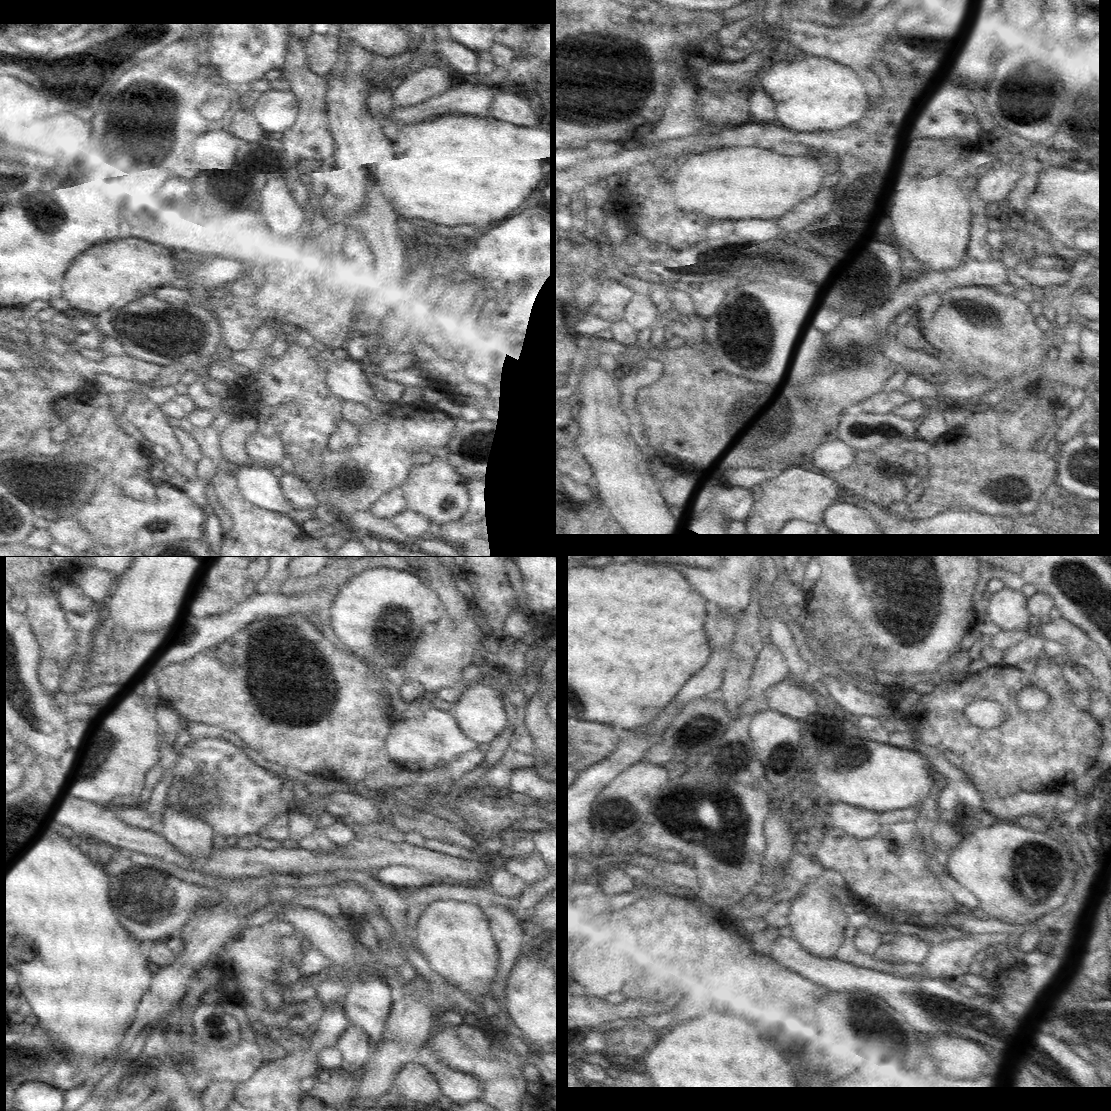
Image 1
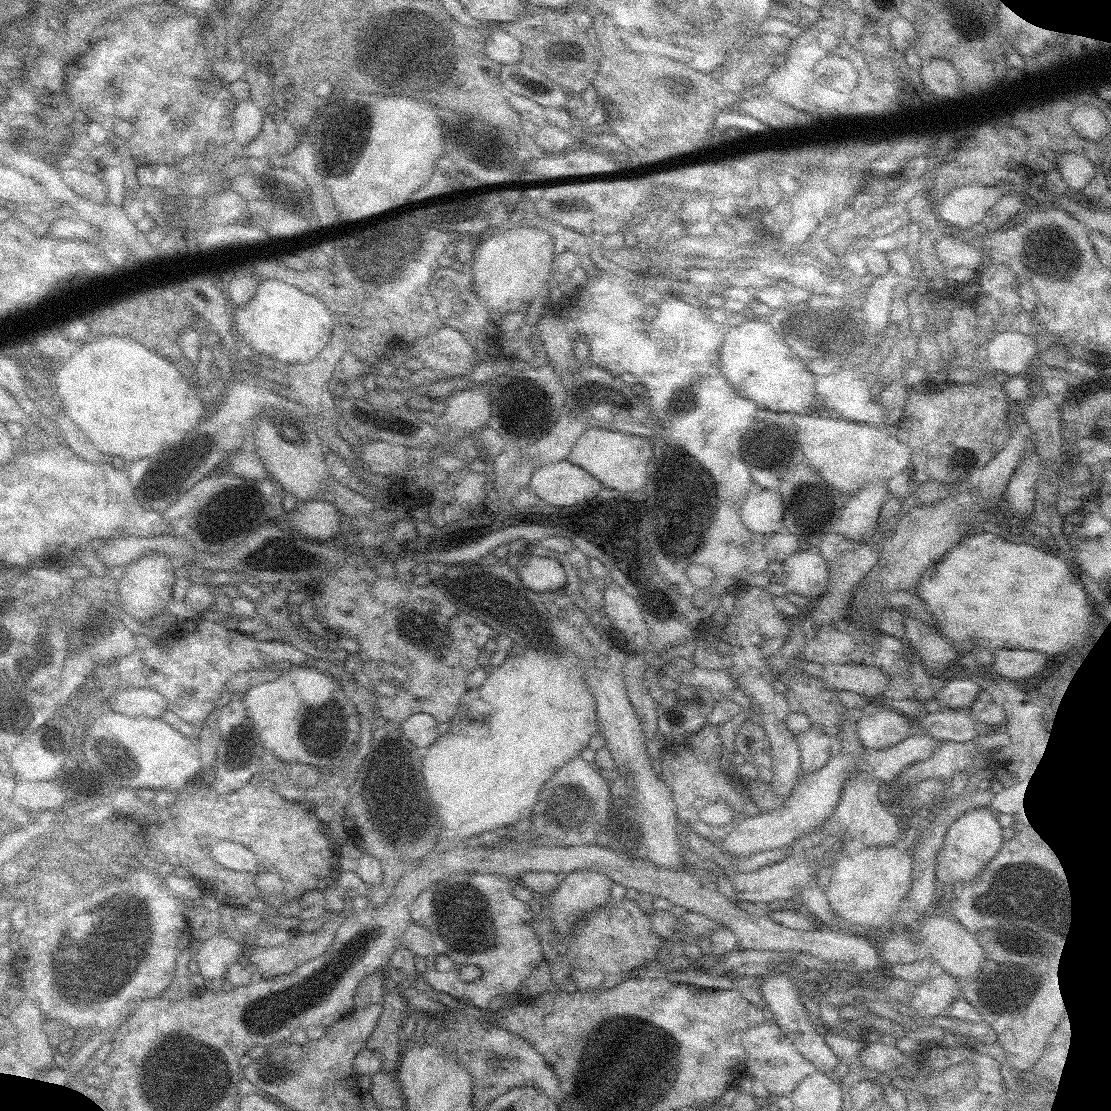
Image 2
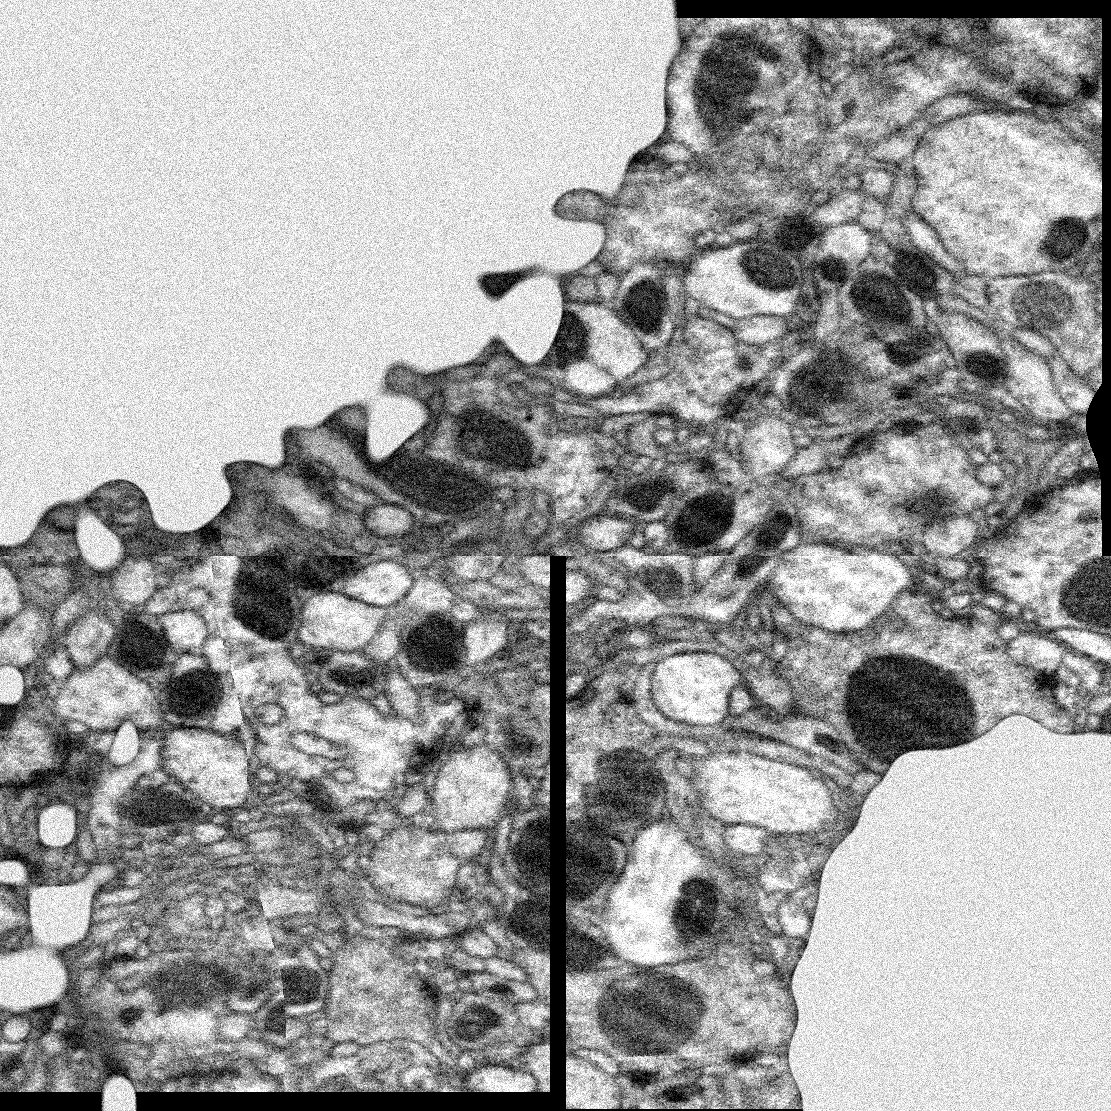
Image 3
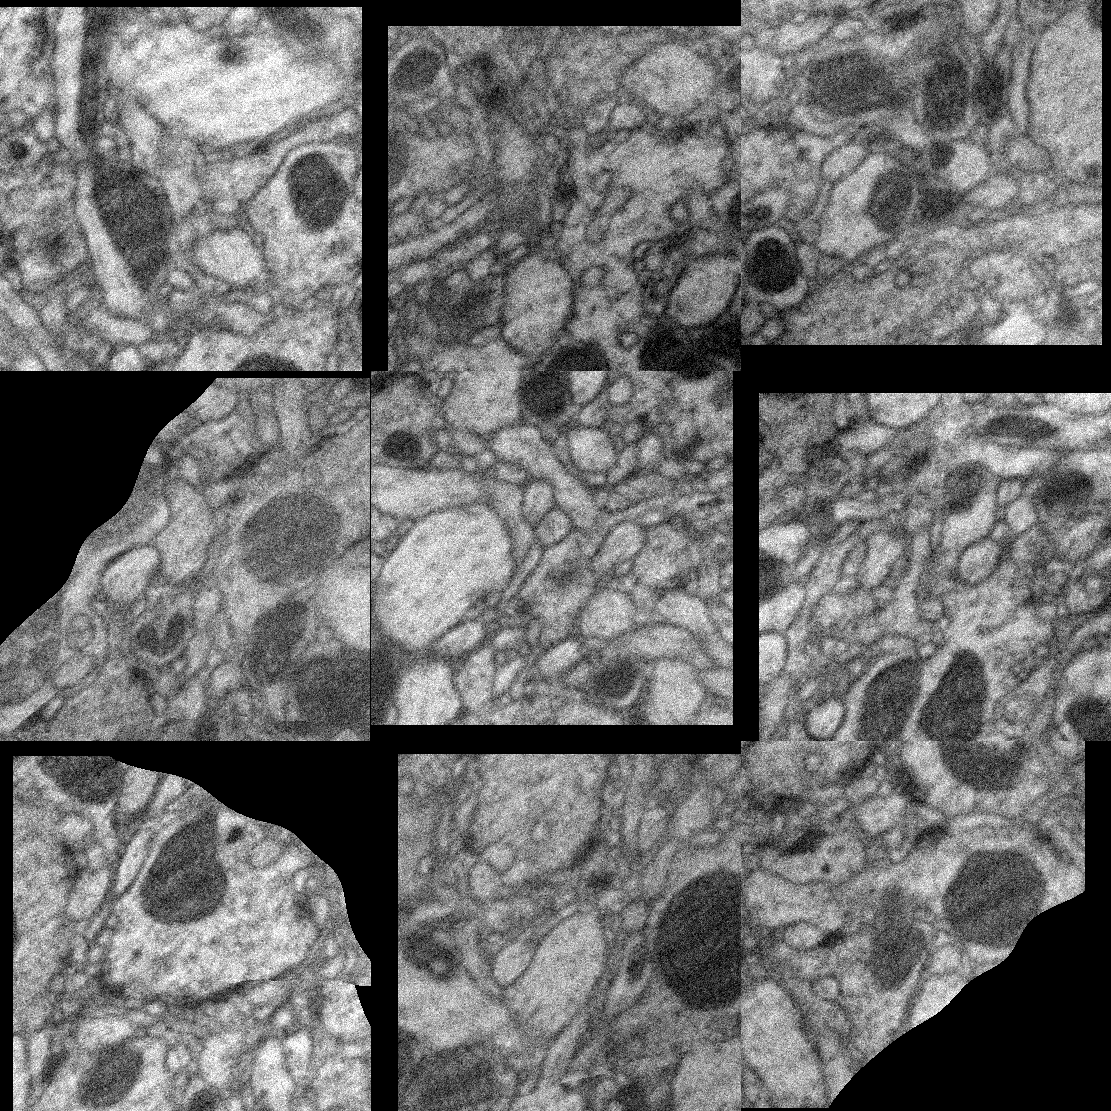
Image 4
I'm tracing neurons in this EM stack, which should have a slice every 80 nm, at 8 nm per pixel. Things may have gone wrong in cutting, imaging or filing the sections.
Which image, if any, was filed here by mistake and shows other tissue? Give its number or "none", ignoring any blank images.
none

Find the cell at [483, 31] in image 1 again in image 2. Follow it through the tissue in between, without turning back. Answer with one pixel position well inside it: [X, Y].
[952, 725]

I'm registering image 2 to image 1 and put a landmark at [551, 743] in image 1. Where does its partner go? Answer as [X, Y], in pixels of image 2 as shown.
[887, 1103]

